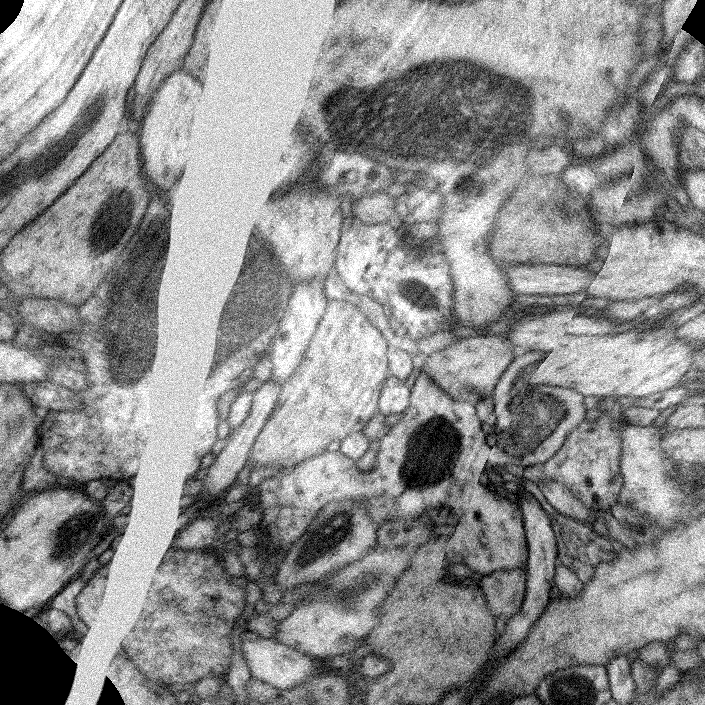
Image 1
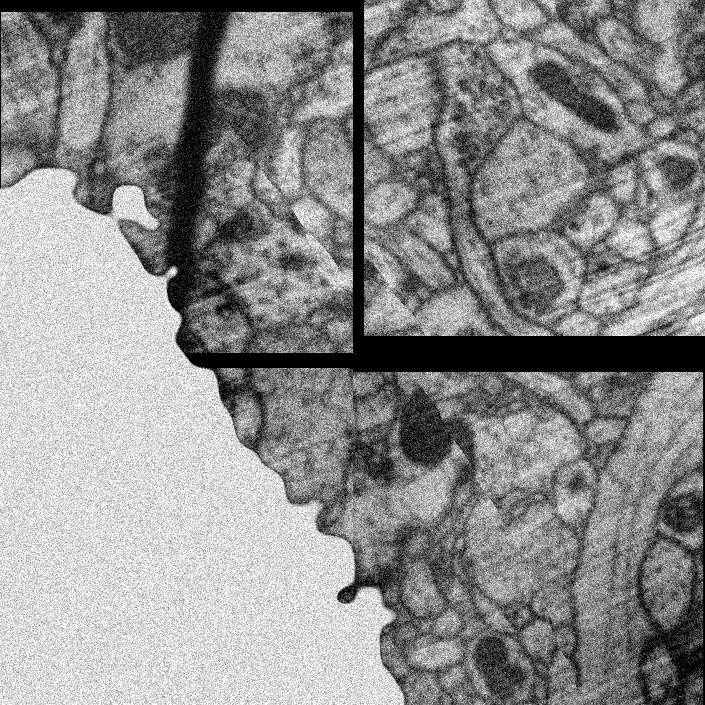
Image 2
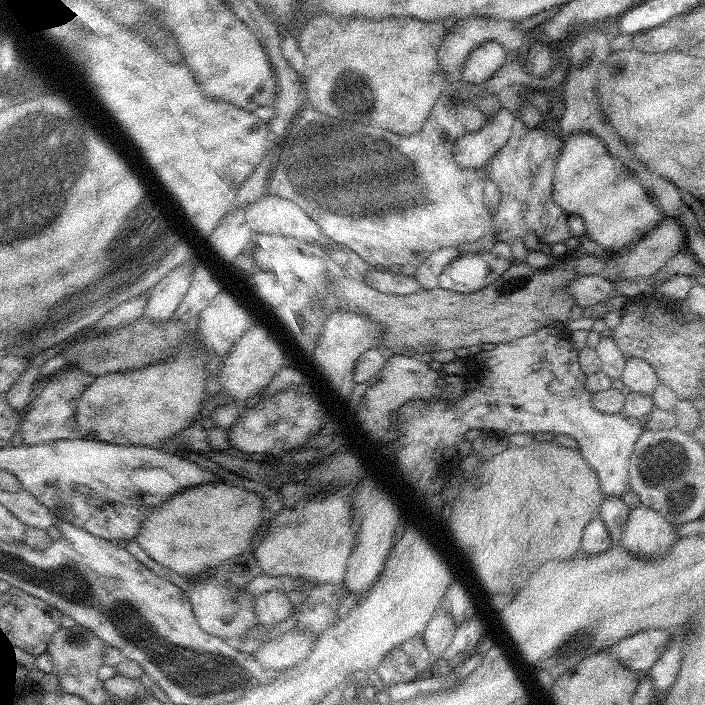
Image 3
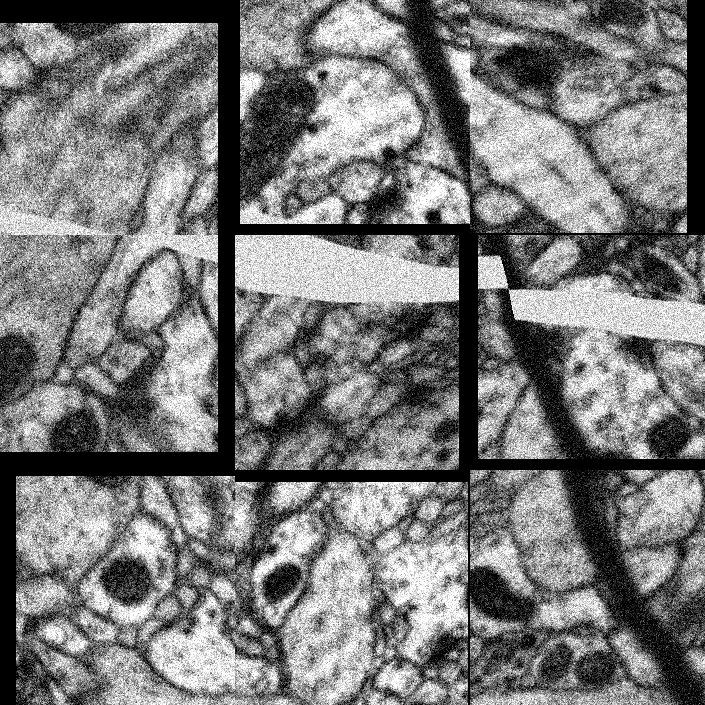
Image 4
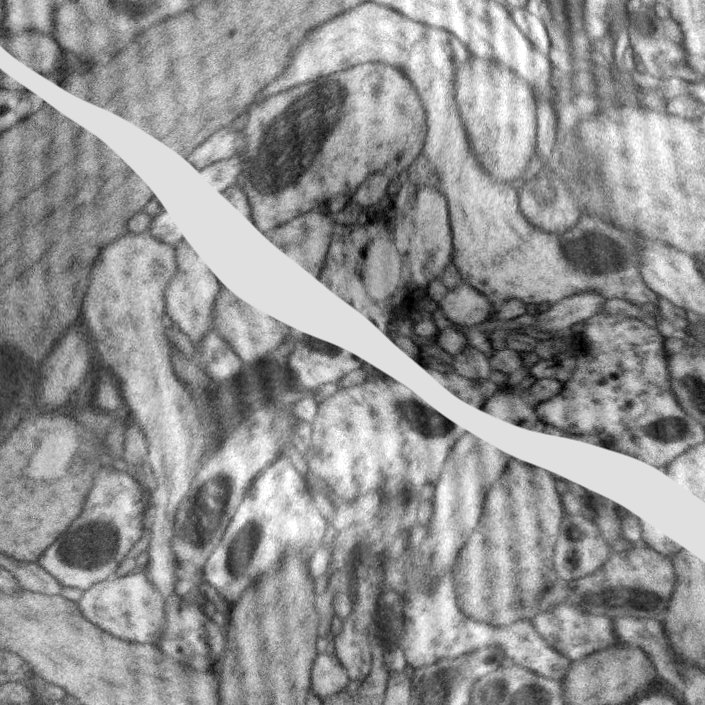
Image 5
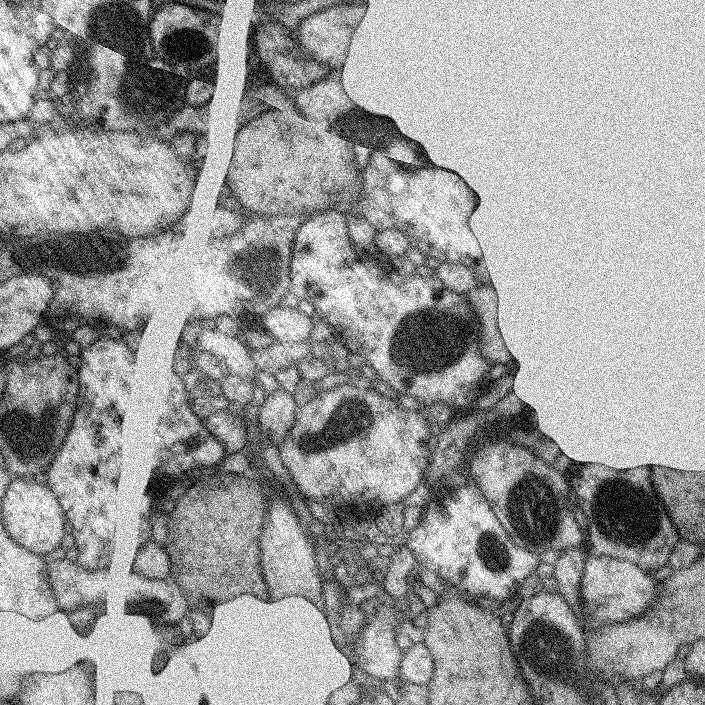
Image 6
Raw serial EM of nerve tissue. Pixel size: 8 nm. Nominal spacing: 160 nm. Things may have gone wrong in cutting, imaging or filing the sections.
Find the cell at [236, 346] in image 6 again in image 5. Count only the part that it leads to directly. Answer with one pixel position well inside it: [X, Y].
[575, 309]

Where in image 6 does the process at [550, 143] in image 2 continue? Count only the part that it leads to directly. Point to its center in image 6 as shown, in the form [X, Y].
[294, 160]

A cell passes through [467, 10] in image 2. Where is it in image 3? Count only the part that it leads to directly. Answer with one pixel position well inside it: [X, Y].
[48, 419]

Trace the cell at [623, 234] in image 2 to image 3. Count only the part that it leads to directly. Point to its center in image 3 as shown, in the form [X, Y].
[271, 607]

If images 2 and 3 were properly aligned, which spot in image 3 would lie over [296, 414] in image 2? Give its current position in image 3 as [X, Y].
[413, 318]

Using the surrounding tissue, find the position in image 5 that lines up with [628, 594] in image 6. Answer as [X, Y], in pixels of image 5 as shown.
[90, 611]

